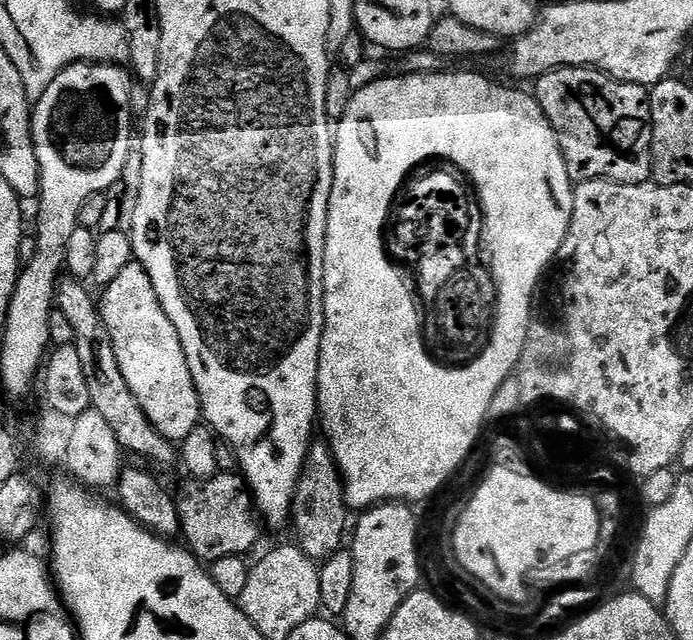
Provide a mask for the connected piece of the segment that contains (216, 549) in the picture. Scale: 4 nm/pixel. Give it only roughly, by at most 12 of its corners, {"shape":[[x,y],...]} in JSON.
{"shape":[[244,477],[189,479],[180,536],[205,565],[247,557],[262,524]]}

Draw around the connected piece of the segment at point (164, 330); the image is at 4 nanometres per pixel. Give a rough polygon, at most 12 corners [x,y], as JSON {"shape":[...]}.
{"shape":[[146,270],[98,300],[134,398],[166,439],[202,420],[178,332]]}

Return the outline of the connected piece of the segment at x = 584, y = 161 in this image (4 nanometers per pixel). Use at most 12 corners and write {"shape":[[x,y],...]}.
{"shape":[[554,68],[534,95],[573,182],[652,180],[645,85]]}

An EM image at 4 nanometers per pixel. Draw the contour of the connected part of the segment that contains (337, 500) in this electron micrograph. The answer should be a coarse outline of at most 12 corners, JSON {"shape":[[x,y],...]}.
{"shape":[[309,447],[294,501],[295,543],[312,561],[350,528],[340,467]]}

